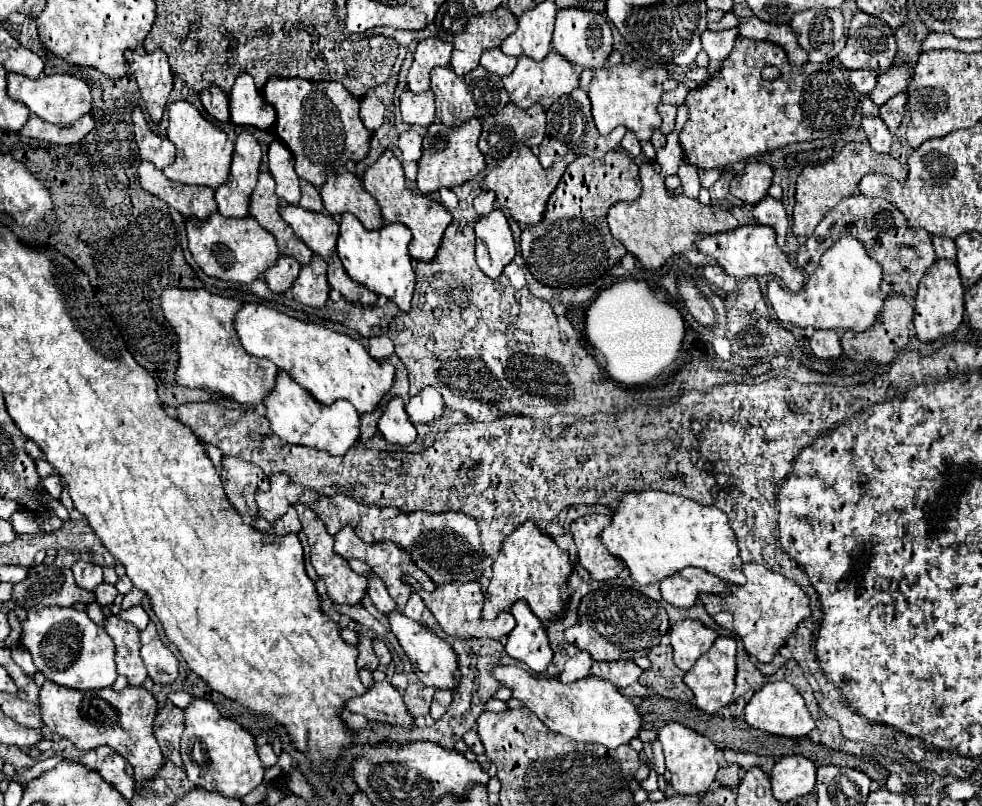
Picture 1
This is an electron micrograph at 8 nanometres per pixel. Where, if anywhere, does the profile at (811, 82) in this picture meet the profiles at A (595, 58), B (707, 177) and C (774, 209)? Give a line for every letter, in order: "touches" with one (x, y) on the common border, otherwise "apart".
A: apart
B: touches (708, 168)
C: apart

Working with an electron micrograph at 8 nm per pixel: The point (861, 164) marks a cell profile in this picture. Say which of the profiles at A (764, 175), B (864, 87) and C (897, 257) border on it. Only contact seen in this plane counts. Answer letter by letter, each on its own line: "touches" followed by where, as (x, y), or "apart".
A: apart
B: apart
C: touches (826, 213)

